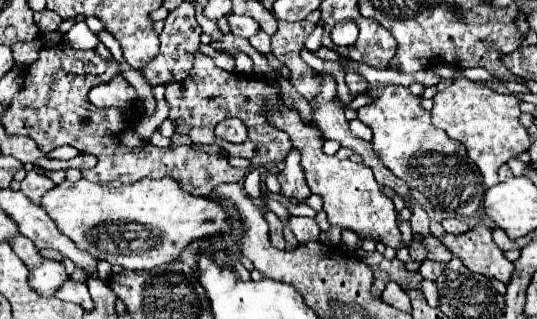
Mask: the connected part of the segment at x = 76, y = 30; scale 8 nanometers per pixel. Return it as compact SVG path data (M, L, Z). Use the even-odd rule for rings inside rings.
M77 22L71 26L71 30L65 34L65 42L73 48L95 48L99 44L99 38L87 28L85 22Z

